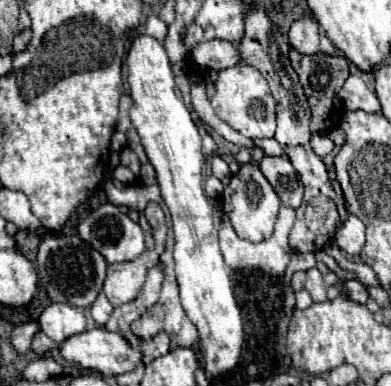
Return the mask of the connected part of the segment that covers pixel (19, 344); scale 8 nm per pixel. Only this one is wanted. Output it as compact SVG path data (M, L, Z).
M25 322L25 324L19 324L13 328L11 332L11 344L17 352L25 354L29 348L31 348L31 340L35 336L35 332L39 330L37 322Z

